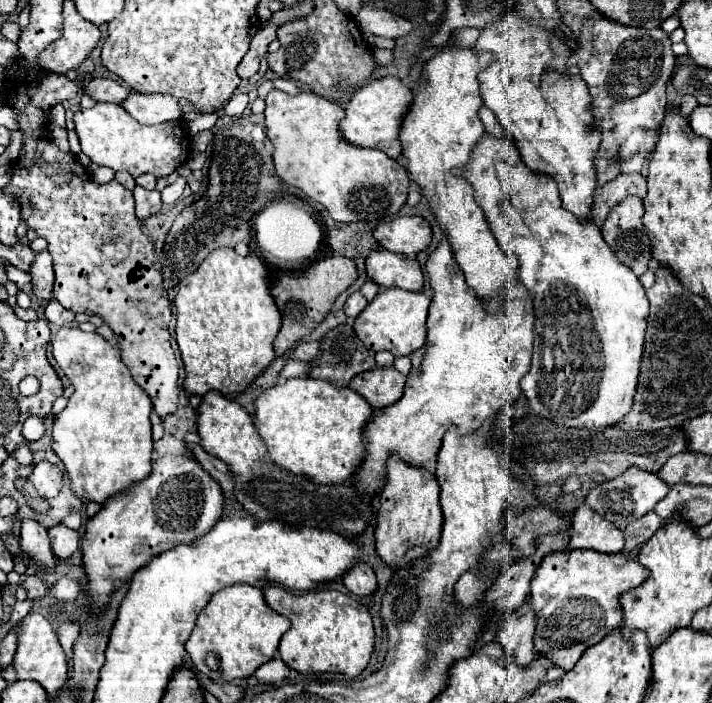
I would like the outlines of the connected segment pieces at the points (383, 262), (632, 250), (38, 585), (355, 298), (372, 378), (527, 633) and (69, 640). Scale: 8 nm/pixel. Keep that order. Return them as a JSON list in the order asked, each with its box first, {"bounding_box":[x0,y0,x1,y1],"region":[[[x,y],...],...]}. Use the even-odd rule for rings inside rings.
[{"bounding_box":[367,250,423,290],"region":[[[373,250],[367,256],[367,274],[381,288],[403,288],[403,290],[421,290],[423,272],[415,256],[397,254],[389,250]]]},{"bounding_box":[601,196,651,276],"region":[[[629,196],[611,208],[605,224],[601,226],[601,234],[609,248],[637,276],[641,276],[649,268],[651,260],[649,238],[645,236],[641,216],[643,200],[637,196]]]},{"bounding_box":[21,574,47,598],"region":[[[27,574],[27,578],[21,582],[21,586],[27,590],[29,598],[39,598],[39,594],[47,594],[45,582],[39,582],[41,578],[37,574]]]},{"bounding_box":[345,292,367,318],"region":[[[353,292],[353,294],[347,298],[347,302],[345,302],[345,314],[351,316],[351,318],[357,318],[359,312],[361,312],[365,306],[367,306],[365,296],[363,296],[361,292]]]},{"bounding_box":[349,366,405,410],"region":[[[375,366],[369,372],[357,374],[349,382],[349,388],[359,392],[377,410],[397,402],[403,394],[403,386],[405,376],[397,372],[393,366]]]},{"bounding_box":[497,604,535,666],"region":[[[529,604],[515,608],[507,620],[501,624],[497,632],[497,640],[503,650],[509,652],[517,660],[517,664],[525,666],[533,660],[533,638],[535,638],[535,612]]]},{"bounding_box":[58,623,79,678],"region":[[[62,623],[59,626],[58,635],[61,638],[59,639],[60,644],[67,654],[68,662],[68,674],[67,678],[71,678],[71,673],[73,671],[73,643],[79,636],[79,627],[72,623]]]}]

